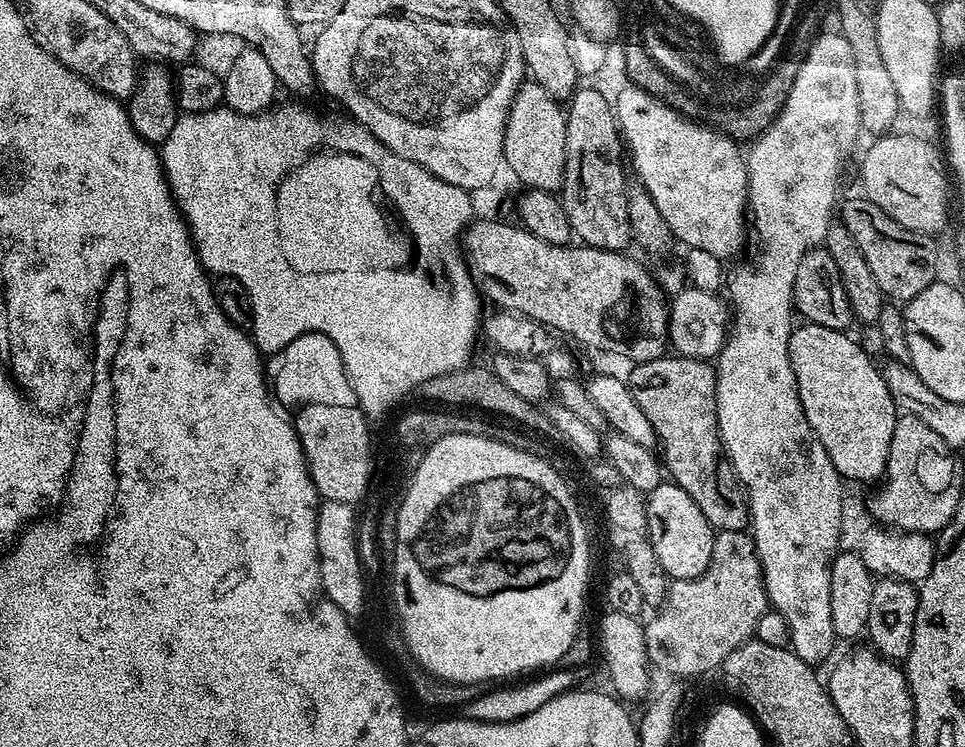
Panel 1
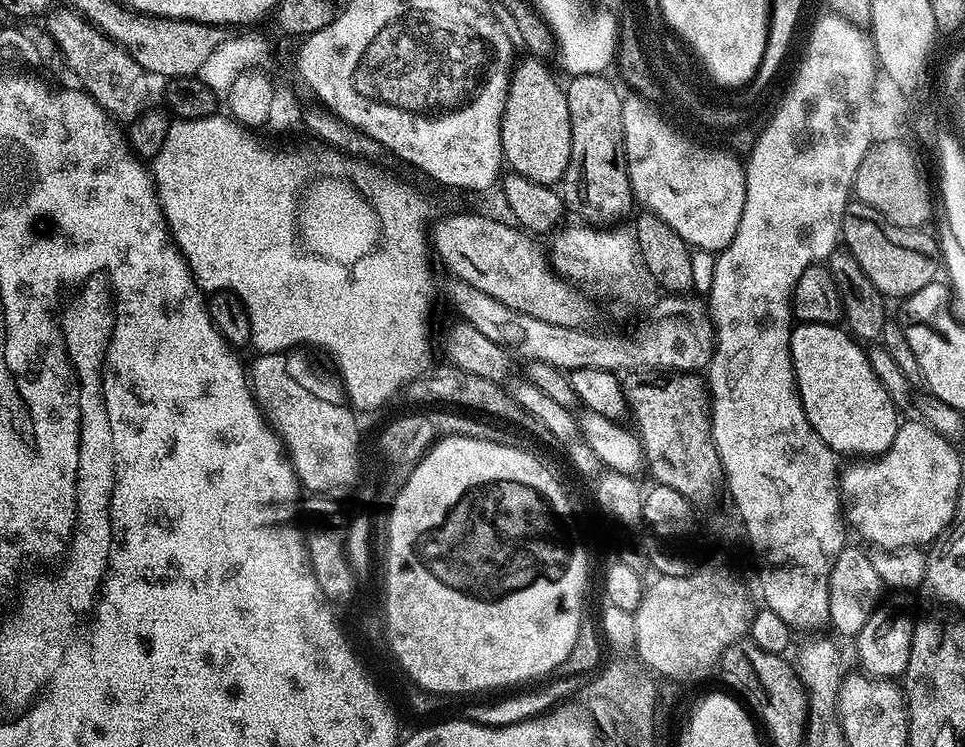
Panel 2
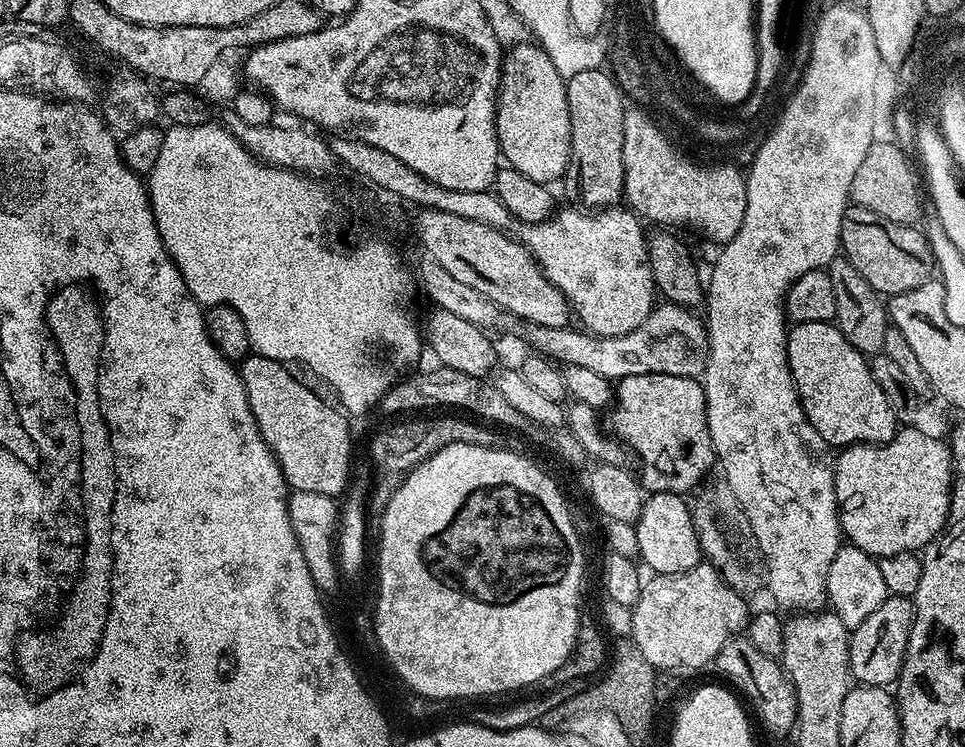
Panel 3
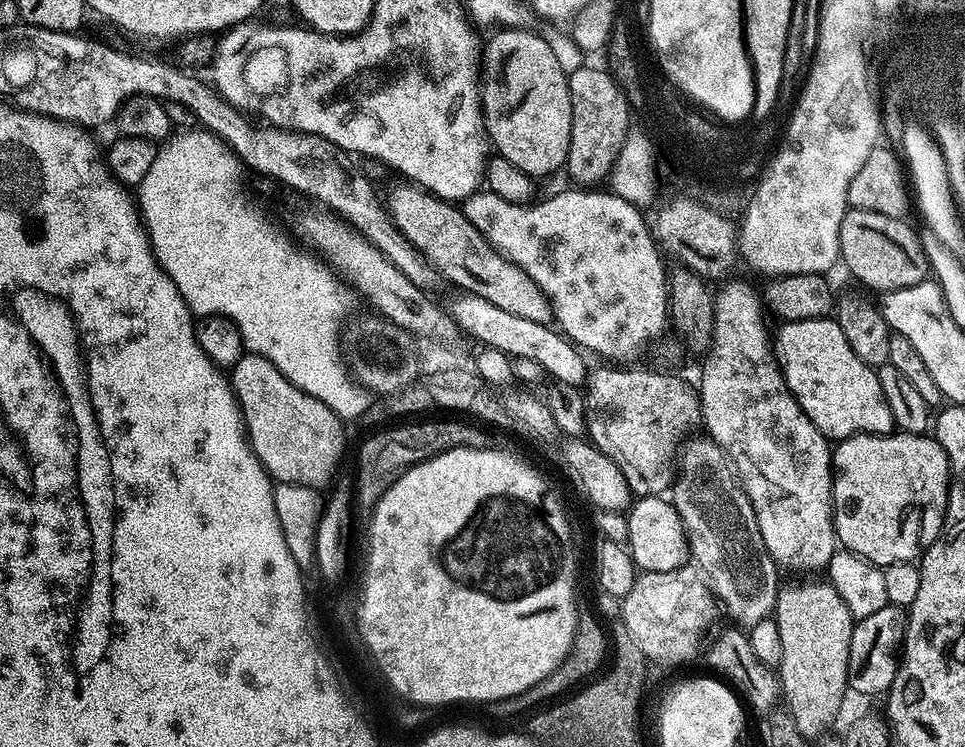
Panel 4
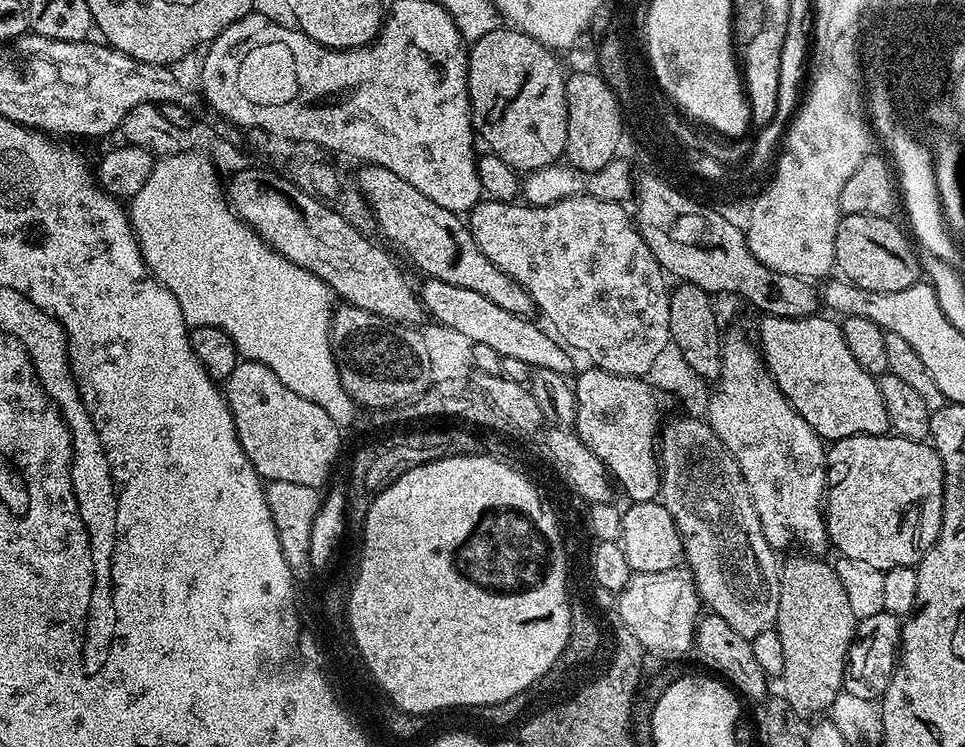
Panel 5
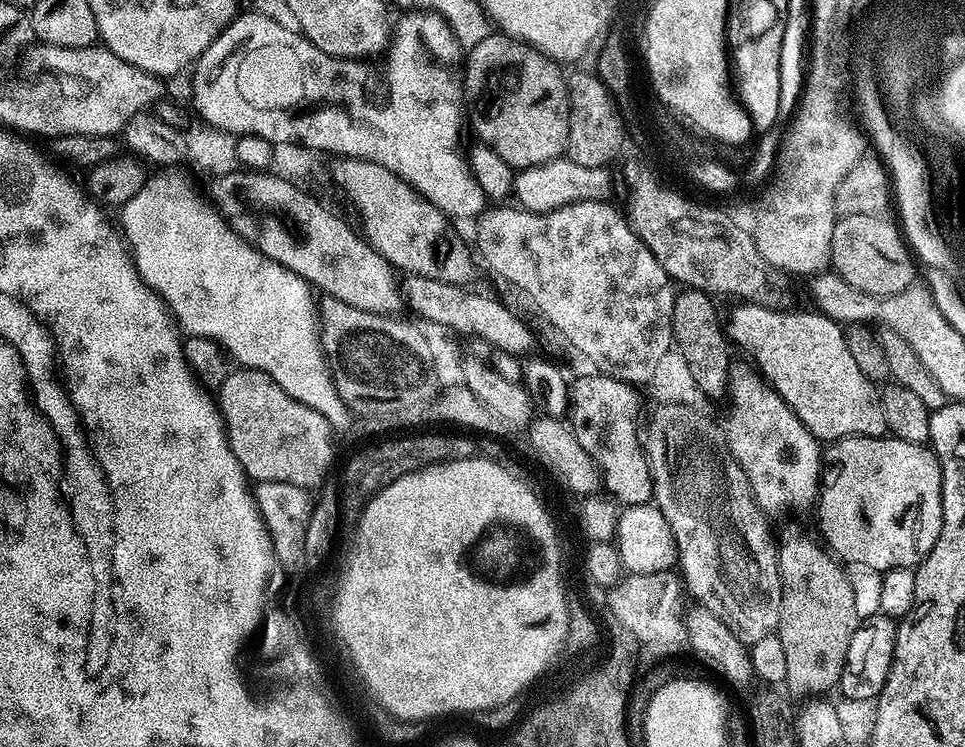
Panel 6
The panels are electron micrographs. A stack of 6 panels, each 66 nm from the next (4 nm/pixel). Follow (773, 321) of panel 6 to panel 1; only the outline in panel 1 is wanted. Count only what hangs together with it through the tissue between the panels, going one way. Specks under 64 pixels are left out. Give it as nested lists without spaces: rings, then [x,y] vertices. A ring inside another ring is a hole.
[[[807,322],[801,325],[801,328],[799,325],[792,329],[788,353],[798,386],[798,398],[806,414],[806,422],[810,422],[816,437],[820,439],[822,446],[826,446],[830,462],[834,462],[834,466],[845,481],[879,481],[884,475],[885,468],[888,467],[890,438],[894,438],[894,426],[898,415],[888,383],[884,381],[884,373],[878,367],[877,361],[866,355],[855,339],[851,340],[848,337],[847,331],[830,330],[826,326]]]

